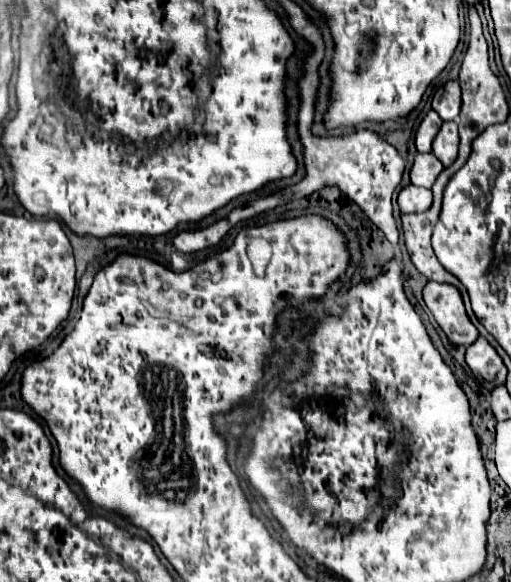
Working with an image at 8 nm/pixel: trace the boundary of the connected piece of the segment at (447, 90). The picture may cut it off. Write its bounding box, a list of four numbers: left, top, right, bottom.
[433,82,461,120]

